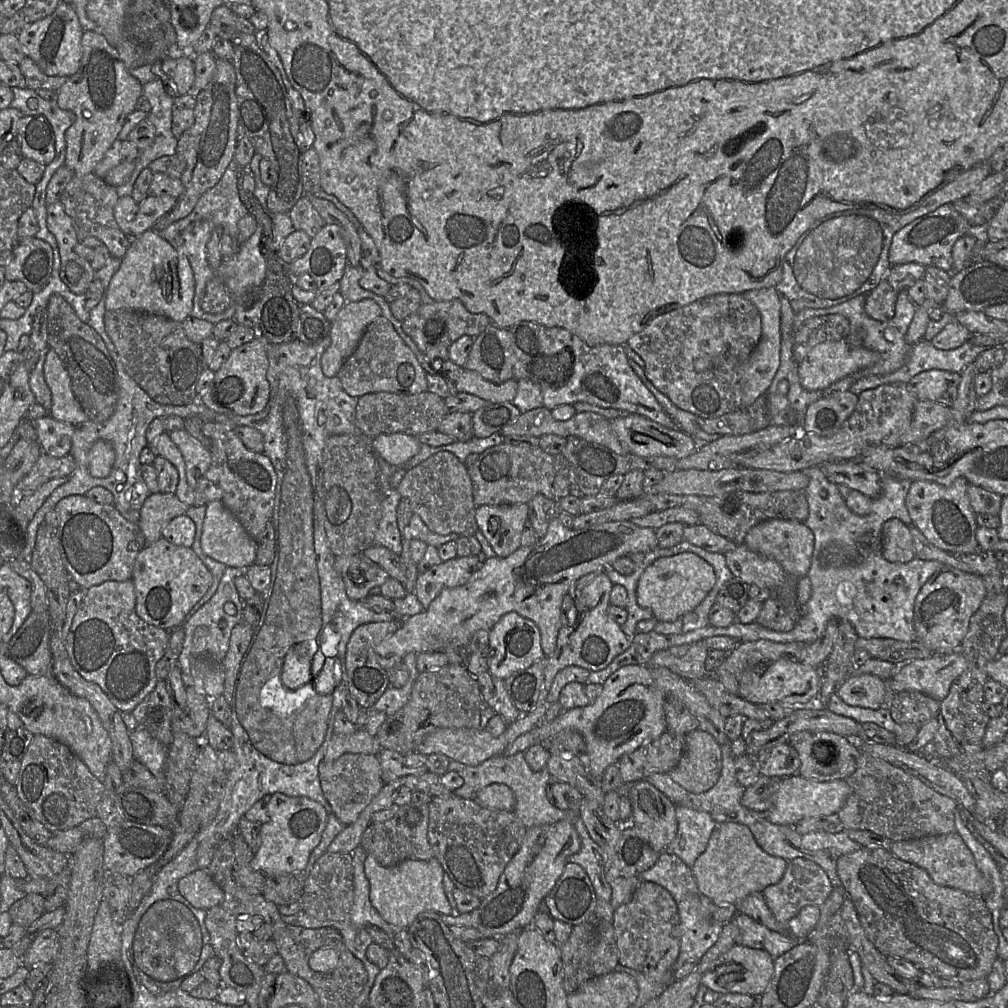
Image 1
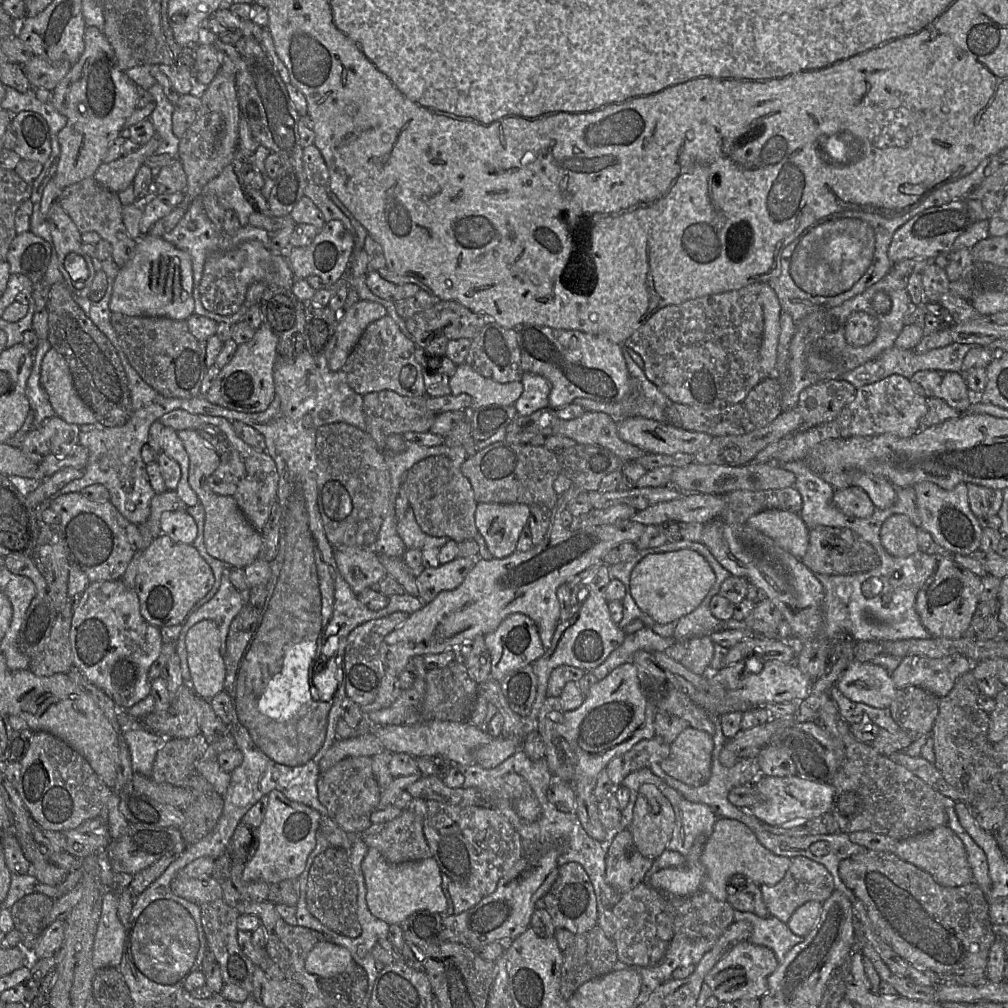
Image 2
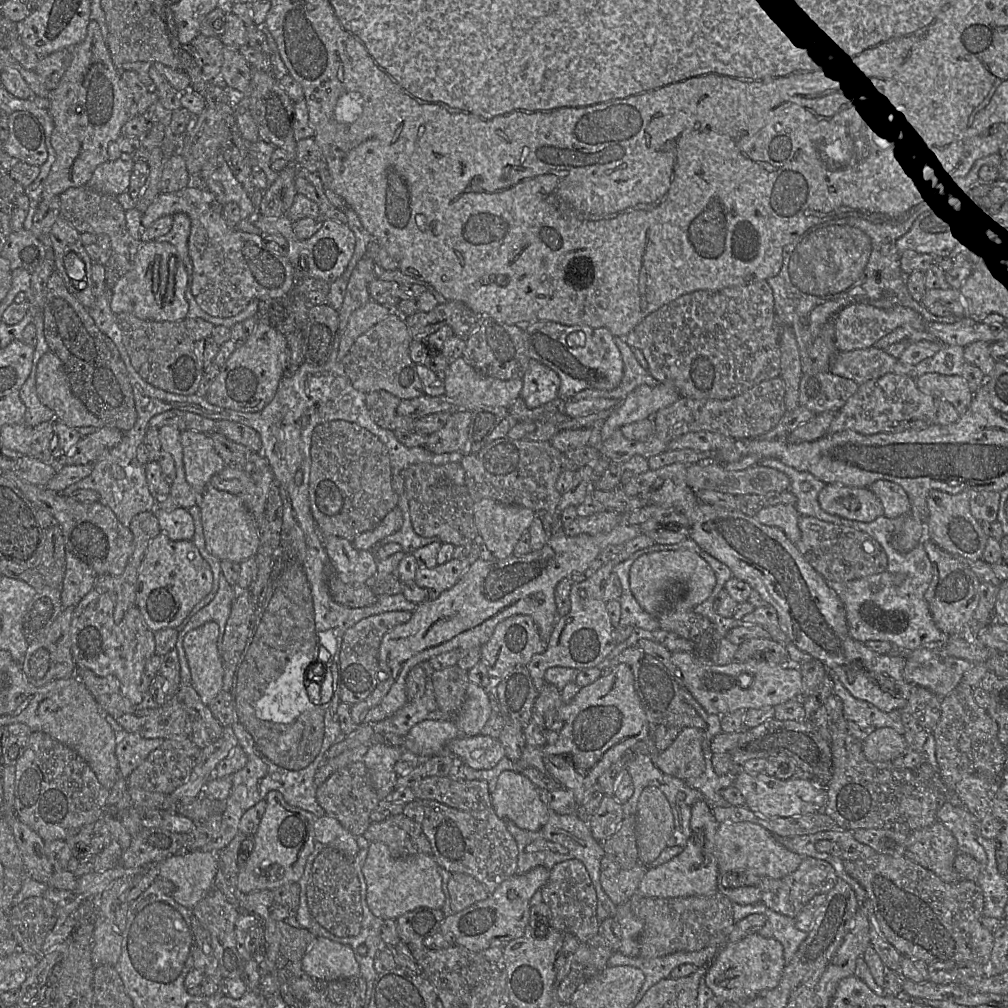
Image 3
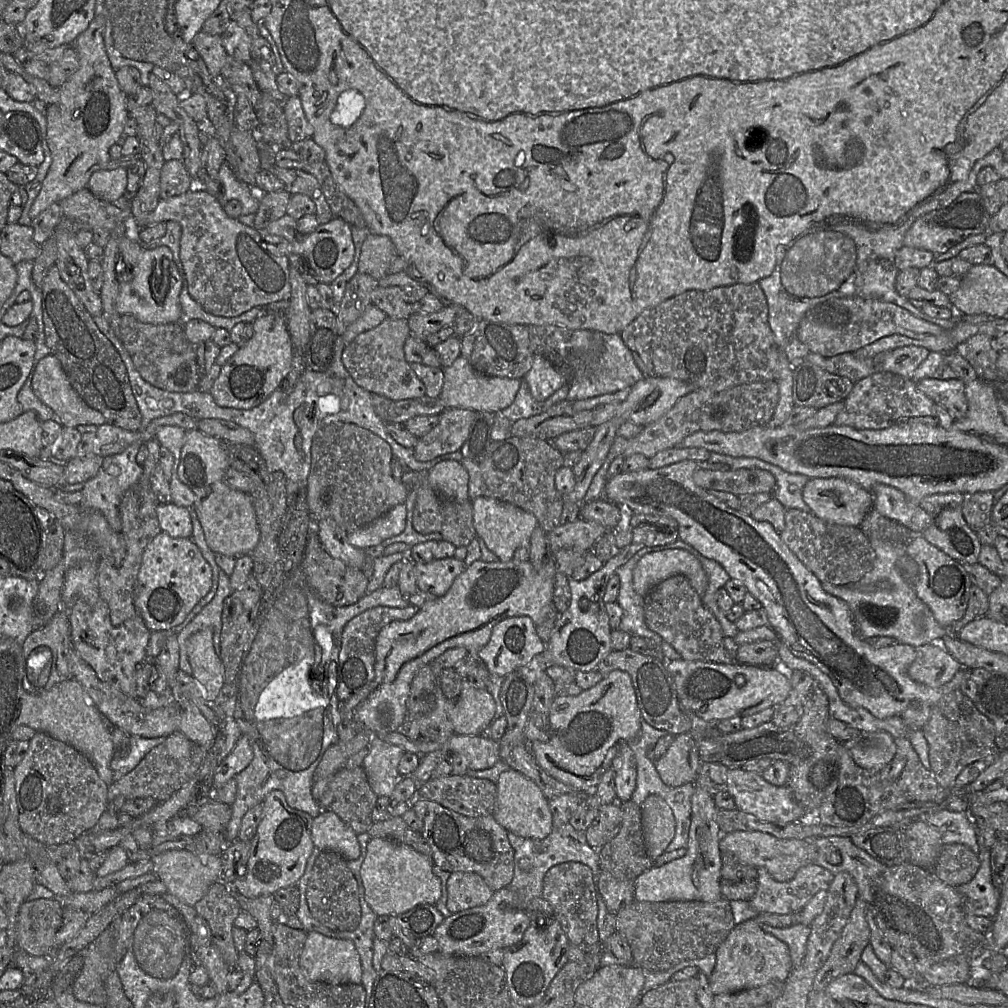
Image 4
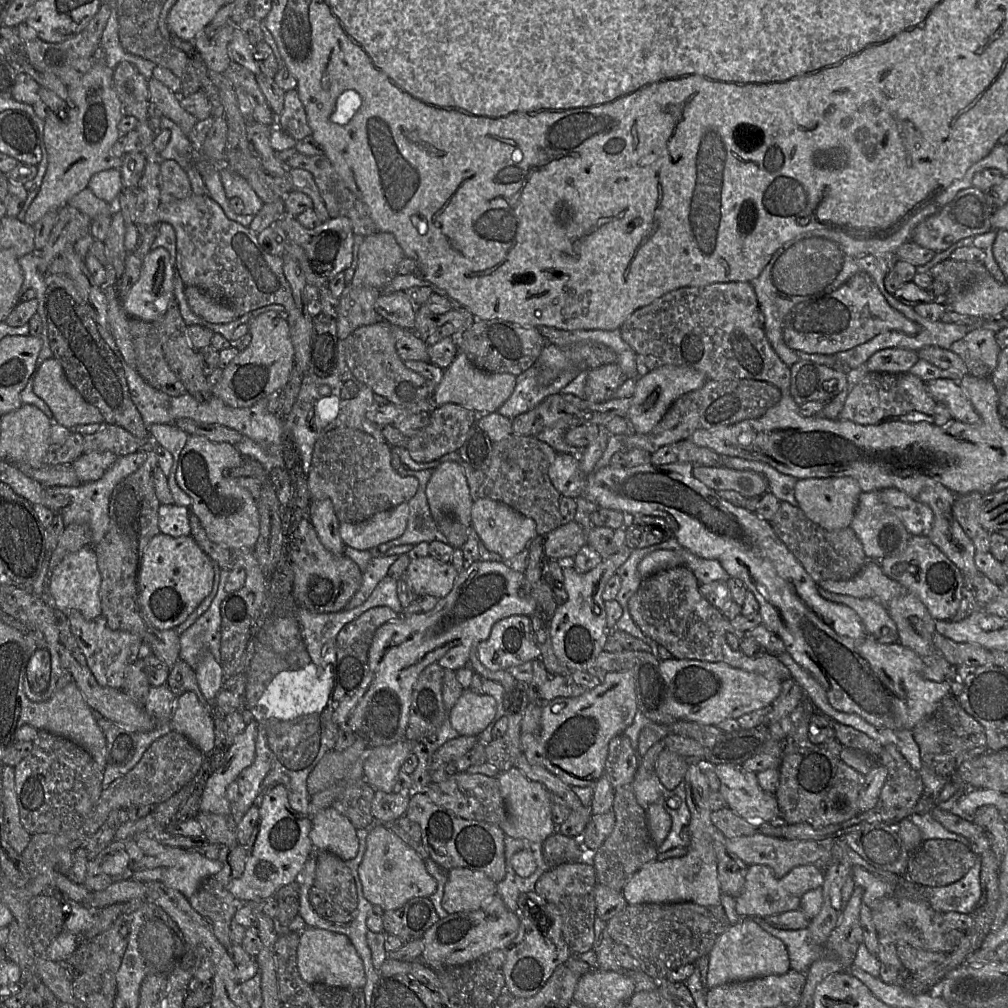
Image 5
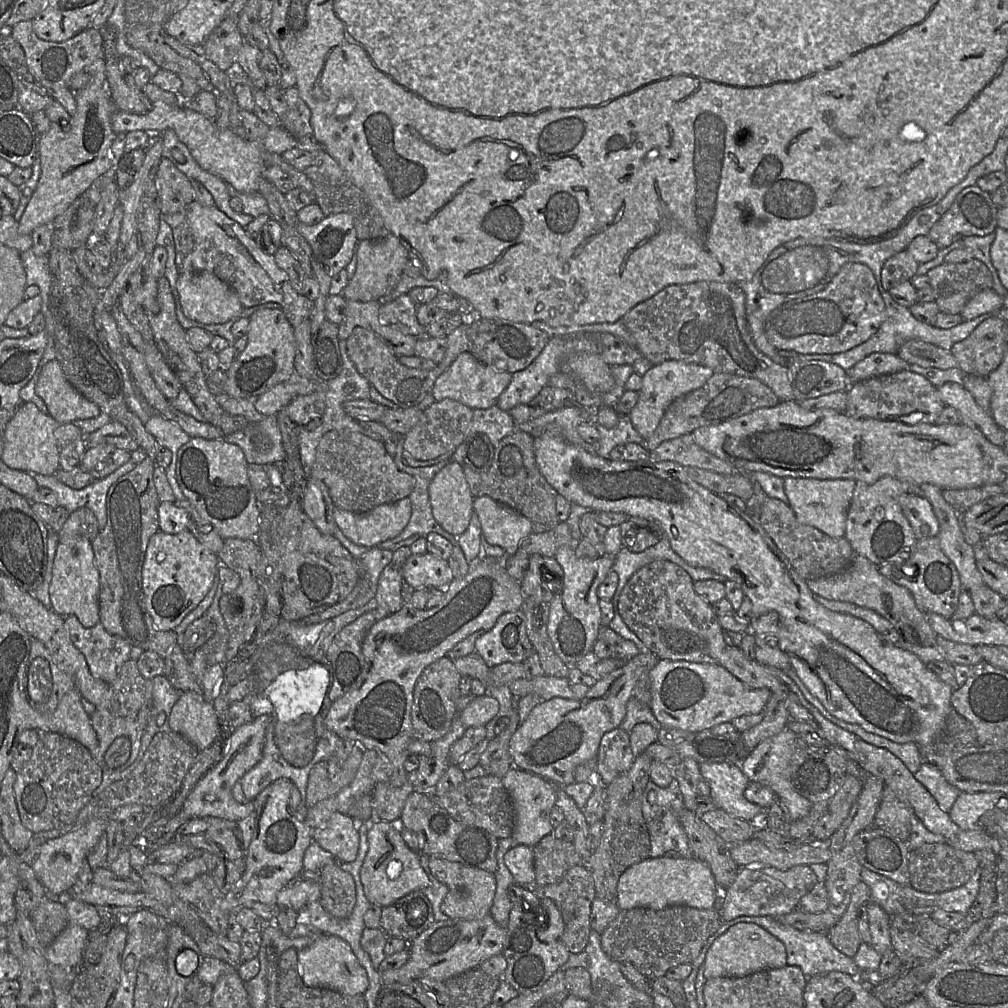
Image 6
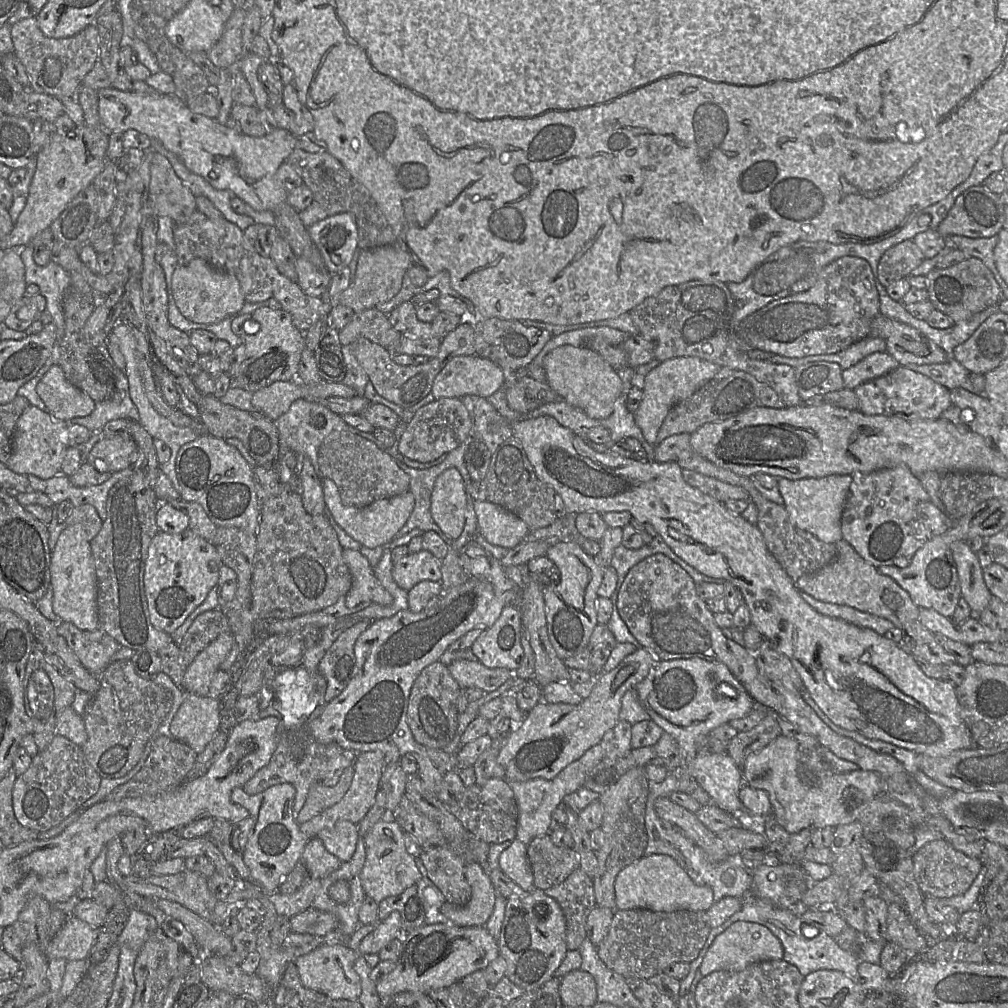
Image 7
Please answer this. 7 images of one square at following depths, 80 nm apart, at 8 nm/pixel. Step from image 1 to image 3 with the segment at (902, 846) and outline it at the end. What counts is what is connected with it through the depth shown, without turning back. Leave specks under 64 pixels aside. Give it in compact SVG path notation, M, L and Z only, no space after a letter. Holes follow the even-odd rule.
M941 822L908 834L905 857L932 871L947 883L960 881L954 869L954 860L959 852L957 840Z

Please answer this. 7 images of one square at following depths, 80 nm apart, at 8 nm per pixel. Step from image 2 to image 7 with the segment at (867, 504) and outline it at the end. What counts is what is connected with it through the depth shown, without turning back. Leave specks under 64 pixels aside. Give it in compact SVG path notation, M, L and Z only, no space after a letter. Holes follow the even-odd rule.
M830 475L822 478L790 480L778 478L778 488L784 499L791 522L825 543L842 540L841 516L849 494L852 475Z

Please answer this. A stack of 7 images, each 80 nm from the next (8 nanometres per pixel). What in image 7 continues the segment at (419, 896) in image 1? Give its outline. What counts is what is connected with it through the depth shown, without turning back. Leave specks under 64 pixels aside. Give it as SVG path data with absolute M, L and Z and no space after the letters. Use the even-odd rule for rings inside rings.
M392 812L384 814L365 835L364 841L365 862L360 879L366 896L379 903L387 897L401 894L421 879L416 859L406 851L404 831L392 817Z

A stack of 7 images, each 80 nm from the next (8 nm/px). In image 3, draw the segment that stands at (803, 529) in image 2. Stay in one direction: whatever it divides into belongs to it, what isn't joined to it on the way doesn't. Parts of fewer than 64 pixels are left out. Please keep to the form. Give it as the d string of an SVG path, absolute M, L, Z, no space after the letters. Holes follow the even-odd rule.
M778 504L763 508L755 515L755 518L764 525L783 530L788 539L795 545L801 539L800 514L793 505Z

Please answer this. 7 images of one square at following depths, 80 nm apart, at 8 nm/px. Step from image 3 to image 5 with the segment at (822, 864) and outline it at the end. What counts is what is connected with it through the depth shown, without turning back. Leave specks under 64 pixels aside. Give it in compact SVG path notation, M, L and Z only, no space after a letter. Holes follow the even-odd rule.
M808 864L794 867L782 878L776 878L766 865L750 865L745 876L744 889L735 898L735 910L739 916L767 917L800 909L803 895L810 890L822 887L824 880L825 871L818 865Z

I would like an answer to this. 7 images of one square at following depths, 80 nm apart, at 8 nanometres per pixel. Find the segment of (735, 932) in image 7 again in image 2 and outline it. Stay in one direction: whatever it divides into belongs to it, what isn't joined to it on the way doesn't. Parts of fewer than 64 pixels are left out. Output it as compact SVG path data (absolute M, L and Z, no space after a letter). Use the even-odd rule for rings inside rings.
M743 941L730 949L706 974L704 983L720 1002L743 998L762 998L768 990L768 978L776 970L779 961L772 950L765 946Z

